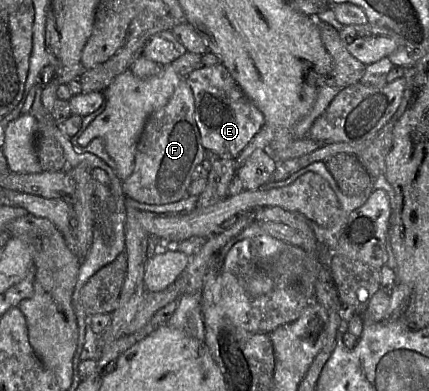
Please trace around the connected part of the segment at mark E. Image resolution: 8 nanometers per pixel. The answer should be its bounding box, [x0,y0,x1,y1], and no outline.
[186,64,265,159]

